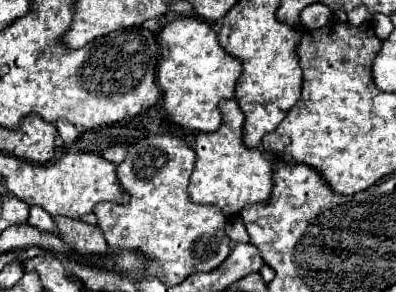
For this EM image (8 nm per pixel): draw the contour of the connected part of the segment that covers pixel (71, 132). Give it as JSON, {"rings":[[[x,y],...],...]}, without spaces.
{"rings":[[[59,119],[59,121],[55,123],[55,127],[57,127],[59,137],[63,139],[63,143],[73,143],[73,141],[77,139],[77,135],[79,135],[77,127],[71,125],[71,123],[67,123],[67,121],[63,121],[63,119]]]}

